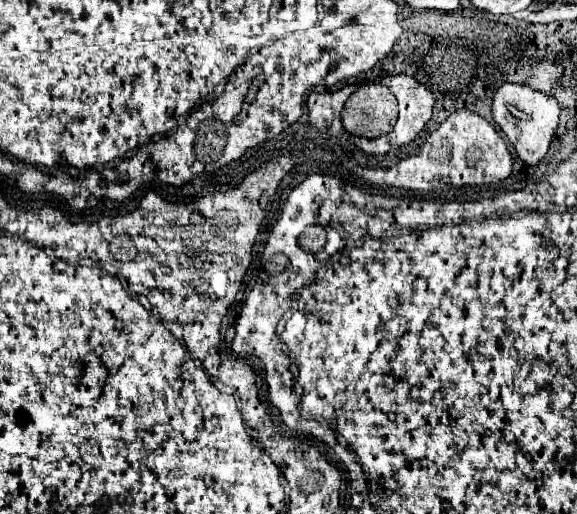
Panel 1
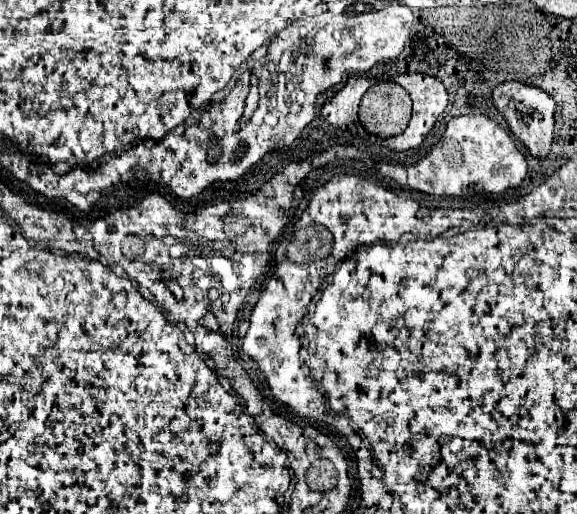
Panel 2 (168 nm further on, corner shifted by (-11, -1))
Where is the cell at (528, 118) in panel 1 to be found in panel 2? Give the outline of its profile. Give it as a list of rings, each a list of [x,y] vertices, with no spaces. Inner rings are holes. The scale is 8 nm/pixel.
[[[506,81],[502,85],[498,85],[492,93],[494,97],[494,105],[496,109],[504,115],[504,119],[508,121],[512,133],[526,145],[526,149],[538,157],[544,159],[550,153],[552,141],[554,141],[554,101],[548,93],[544,93],[538,87],[520,83],[520,81]]]

